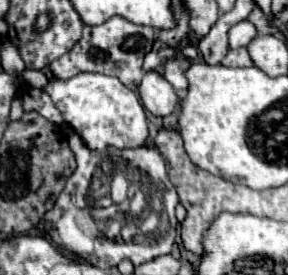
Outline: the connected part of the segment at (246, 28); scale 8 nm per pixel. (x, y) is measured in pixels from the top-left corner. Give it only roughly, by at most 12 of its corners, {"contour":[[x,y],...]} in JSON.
{"contour":[[242,20],[228,30],[228,46],[248,46],[254,24]]}

